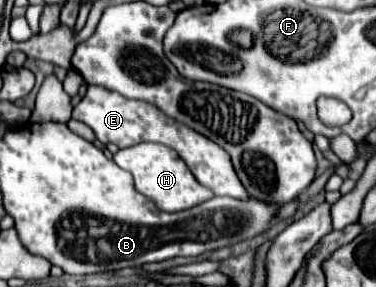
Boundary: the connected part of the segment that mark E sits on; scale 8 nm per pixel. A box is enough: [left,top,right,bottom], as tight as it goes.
[73,85,249,201]

